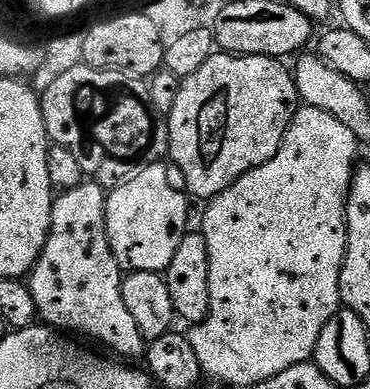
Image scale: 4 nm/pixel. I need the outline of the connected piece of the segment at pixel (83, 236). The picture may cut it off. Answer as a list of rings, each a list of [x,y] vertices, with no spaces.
[[[85,182],[54,197],[49,238],[29,273],[29,287],[33,302],[37,302],[39,320],[46,327],[76,337],[88,336],[112,348],[119,358],[142,357],[145,338],[125,306],[125,272],[113,254],[107,233],[107,197],[104,188],[94,182]]]

